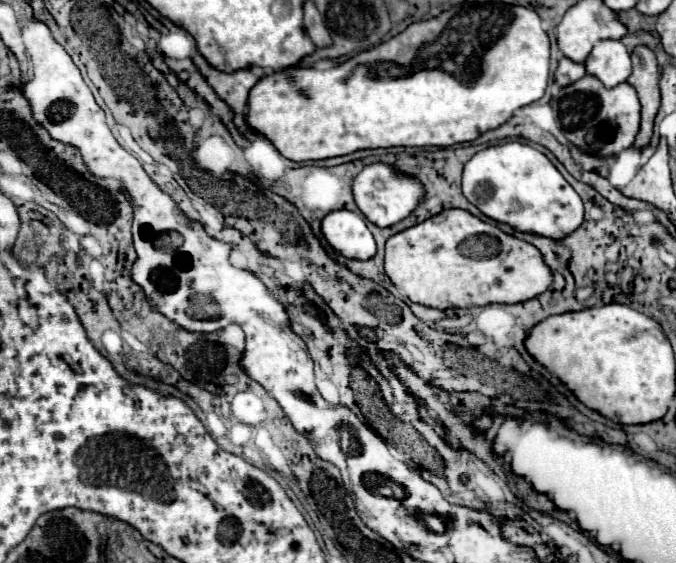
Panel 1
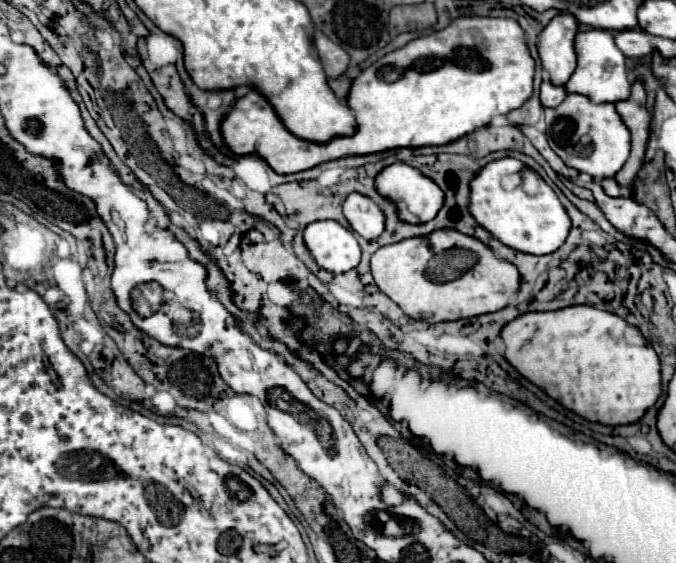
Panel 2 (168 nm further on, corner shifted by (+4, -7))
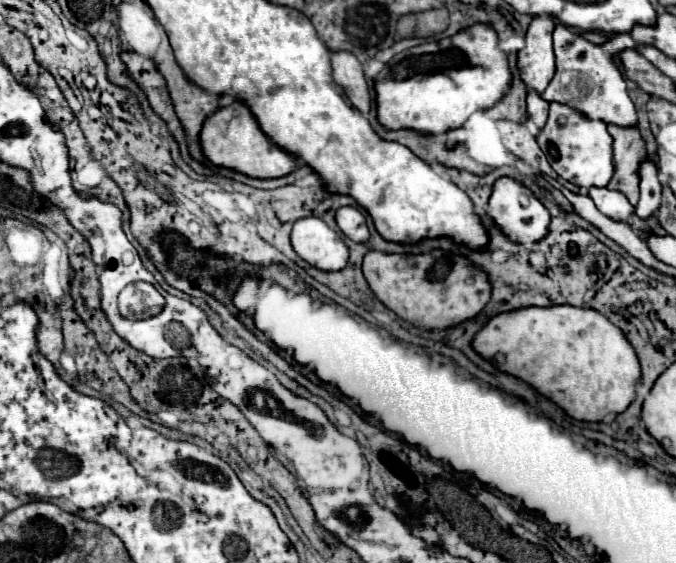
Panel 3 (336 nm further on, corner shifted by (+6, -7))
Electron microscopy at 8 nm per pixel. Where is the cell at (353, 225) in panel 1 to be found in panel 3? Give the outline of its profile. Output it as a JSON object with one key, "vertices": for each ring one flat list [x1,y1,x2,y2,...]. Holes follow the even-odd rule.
{"vertices":[[302,218,292,228,292,246,300,258,324,272,346,268,350,250,320,218]]}

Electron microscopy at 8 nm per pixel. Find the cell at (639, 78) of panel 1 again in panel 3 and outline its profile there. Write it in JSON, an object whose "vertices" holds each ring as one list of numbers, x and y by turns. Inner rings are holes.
{"vertices":[[608,126,612,138,614,138,614,178,610,180,608,188,620,190,626,194,632,206,638,204,640,198,640,174,638,168,646,160,646,142,640,134,638,126]]}

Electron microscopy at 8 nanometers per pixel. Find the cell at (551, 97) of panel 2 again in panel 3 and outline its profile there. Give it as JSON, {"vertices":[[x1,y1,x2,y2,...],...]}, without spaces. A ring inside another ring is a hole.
{"vertices":[[532,90,532,92,528,94,528,114,530,114,530,118,536,122,538,128,542,128,542,126,546,124,548,108,550,108,550,102,546,102,536,90]]}

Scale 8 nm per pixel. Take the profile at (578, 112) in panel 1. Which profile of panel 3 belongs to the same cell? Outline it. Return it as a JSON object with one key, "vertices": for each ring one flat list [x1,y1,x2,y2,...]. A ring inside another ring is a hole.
{"vertices":[[552,102,550,104,550,116,540,134,536,136,538,146,546,154,550,166,568,182,576,186,606,186,610,178,614,176,614,148,612,148,612,136,606,130,606,124,602,120,592,120,584,116,582,112]]}

